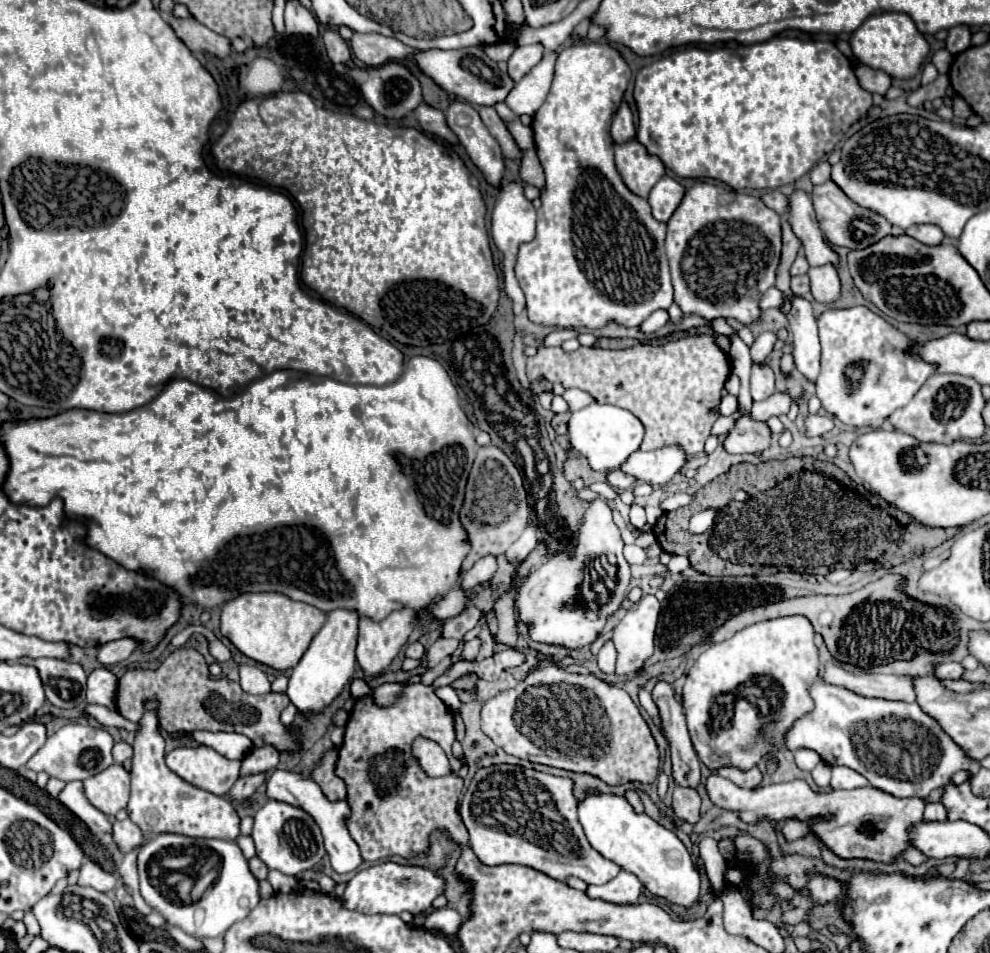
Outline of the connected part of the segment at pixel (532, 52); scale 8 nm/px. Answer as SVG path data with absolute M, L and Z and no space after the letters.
M541 43L517 47L509 59L509 77L513 77L515 83L521 81L541 61L543 53L545 53L545 47Z

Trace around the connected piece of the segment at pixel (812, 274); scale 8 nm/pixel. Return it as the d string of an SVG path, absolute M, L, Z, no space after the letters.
M831 263L821 265L821 267L809 267L807 275L811 279L811 293L817 301L831 303L839 297L841 285L839 285L837 269Z

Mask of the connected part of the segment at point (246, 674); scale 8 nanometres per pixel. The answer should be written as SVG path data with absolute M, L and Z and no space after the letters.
M253 665L239 667L239 683L241 683L241 689L247 693L269 693L271 691L271 683L267 681L265 673Z

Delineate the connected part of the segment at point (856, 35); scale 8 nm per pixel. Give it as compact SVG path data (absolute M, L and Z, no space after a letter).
M881 13L871 15L863 21L863 25L851 33L849 39L853 55L871 69L881 69L891 77L909 79L917 75L923 59L929 53L929 45L925 37L917 31L913 19L905 13Z

